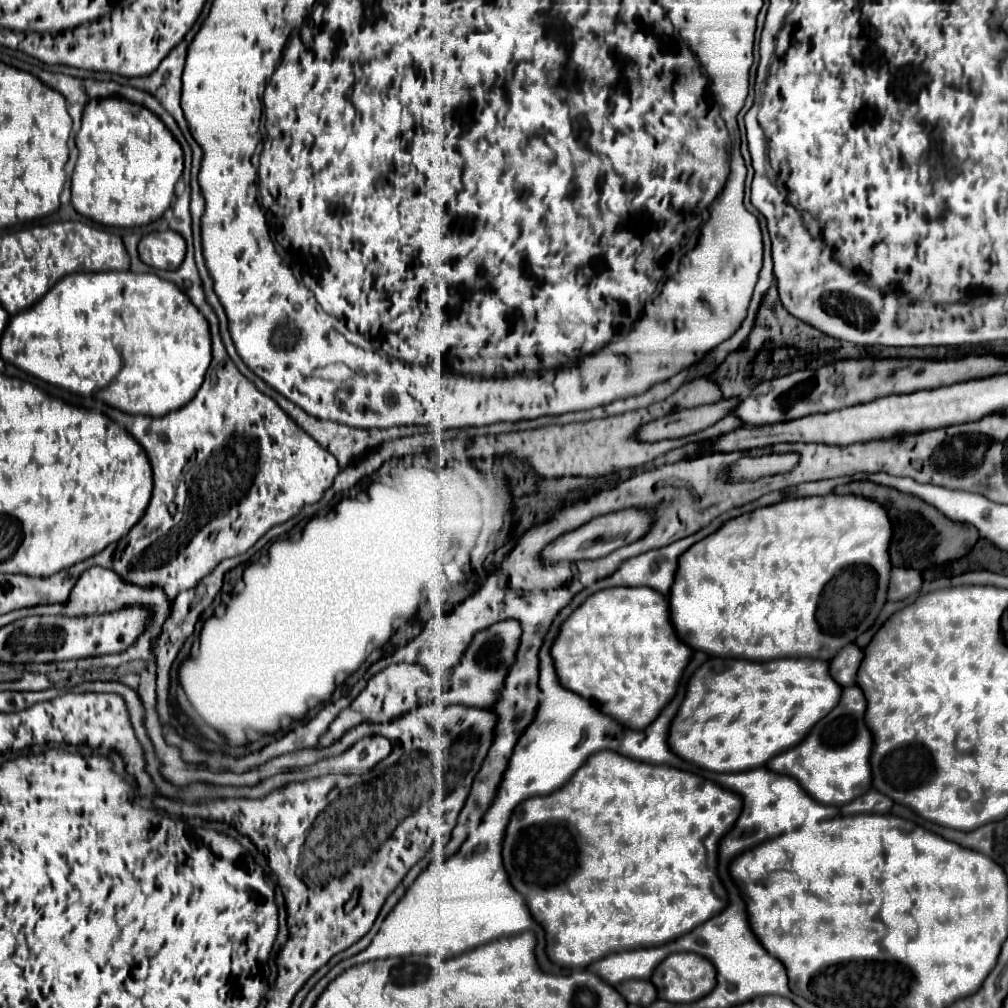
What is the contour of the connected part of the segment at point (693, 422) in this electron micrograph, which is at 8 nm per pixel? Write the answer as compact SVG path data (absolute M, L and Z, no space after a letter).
M738 398L720 400L710 406L696 406L690 410L676 410L664 418L652 420L634 434L638 442L658 442L666 438L682 438L688 434L694 434L698 430L704 430L712 424L716 424L722 416L732 414L738 406Z

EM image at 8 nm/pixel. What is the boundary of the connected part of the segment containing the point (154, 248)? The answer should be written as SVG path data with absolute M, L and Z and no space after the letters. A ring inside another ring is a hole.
M174 230L152 232L138 244L140 260L156 270L176 270L186 254L184 238Z

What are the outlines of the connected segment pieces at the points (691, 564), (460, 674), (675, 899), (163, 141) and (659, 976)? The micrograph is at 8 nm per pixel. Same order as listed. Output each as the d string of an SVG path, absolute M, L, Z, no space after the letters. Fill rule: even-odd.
M810 496L810 498L788 498L774 506L758 508L750 514L742 514L730 522L726 522L722 528L718 528L714 534L706 536L704 540L696 542L692 548L688 548L678 562L678 570L674 576L674 584L668 596L670 604L670 622L676 630L676 636L680 642L690 646L692 650L700 650L708 656L718 658L744 658L754 662L768 662L772 658L820 658L830 660L834 654L844 648L846 644L852 644L856 636L866 632L882 606L886 604L886 590L890 580L890 556L888 546L892 538L892 524L888 518L888 512L868 498L860 496Z
M502 620L482 632L478 632L468 646L462 662L450 672L450 704L474 706L474 708L490 708L500 690L504 676L508 674L508 666L514 662L514 654L520 642L520 624L514 620Z
M602 750L600 754L592 754L592 758L588 758L588 762L584 762L584 766L580 766L580 770L576 770L576 774L560 790L552 792L550 796L528 798L520 806L516 806L504 834L502 862L504 862L504 870L508 874L510 884L514 886L514 890L522 894L532 918L546 932L546 956L550 958L550 962L562 968L570 968L570 966L586 968L592 962L614 952L644 948L644 946L660 946L664 942L672 942L682 934L688 934L688 930L694 930L708 918L716 916L720 910L724 910L726 890L716 874L716 852L718 852L720 838L728 832L730 826L734 826L736 818L740 816L740 810L742 810L740 798L710 780L704 780L700 786L700 776L696 774L670 768L670 766L644 764L610 750Z
M94 98L84 108L82 126L76 134L78 146L78 160L72 174L72 206L78 214L116 228L132 228L132 226L146 226L170 208L174 186L184 168L182 148L164 122L152 114L148 108L120 100L120 98Z
M678 952L678 954L670 954L668 958L664 958L664 962L660 962L660 966L656 966L650 982L656 986L658 1000L666 1000L674 1004L694 1002L704 998L716 986L716 968L700 954Z

